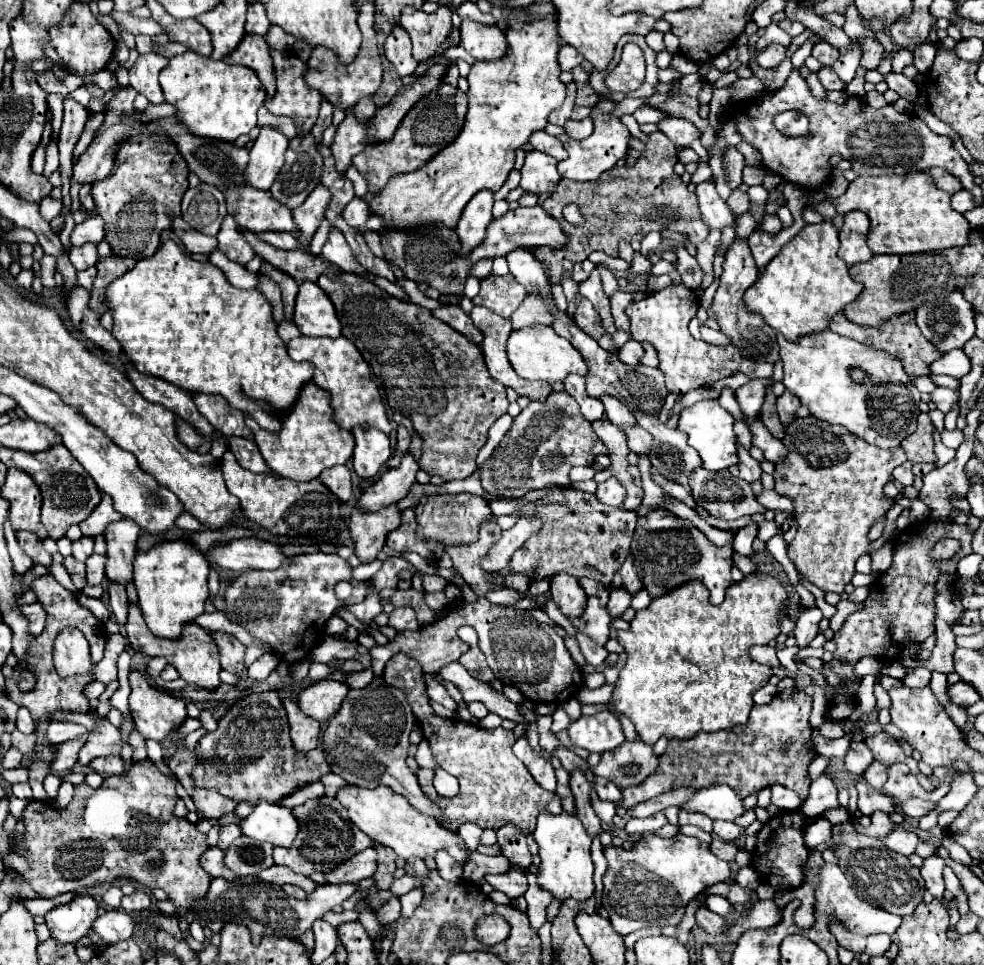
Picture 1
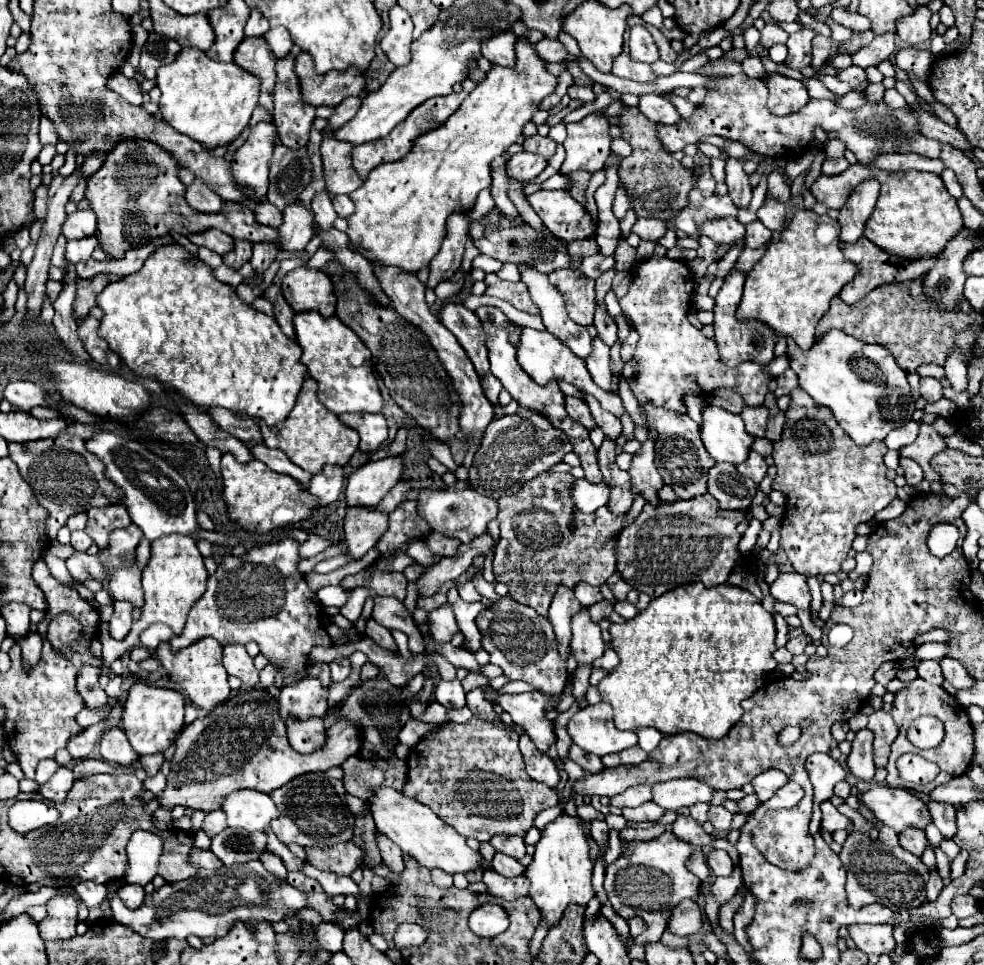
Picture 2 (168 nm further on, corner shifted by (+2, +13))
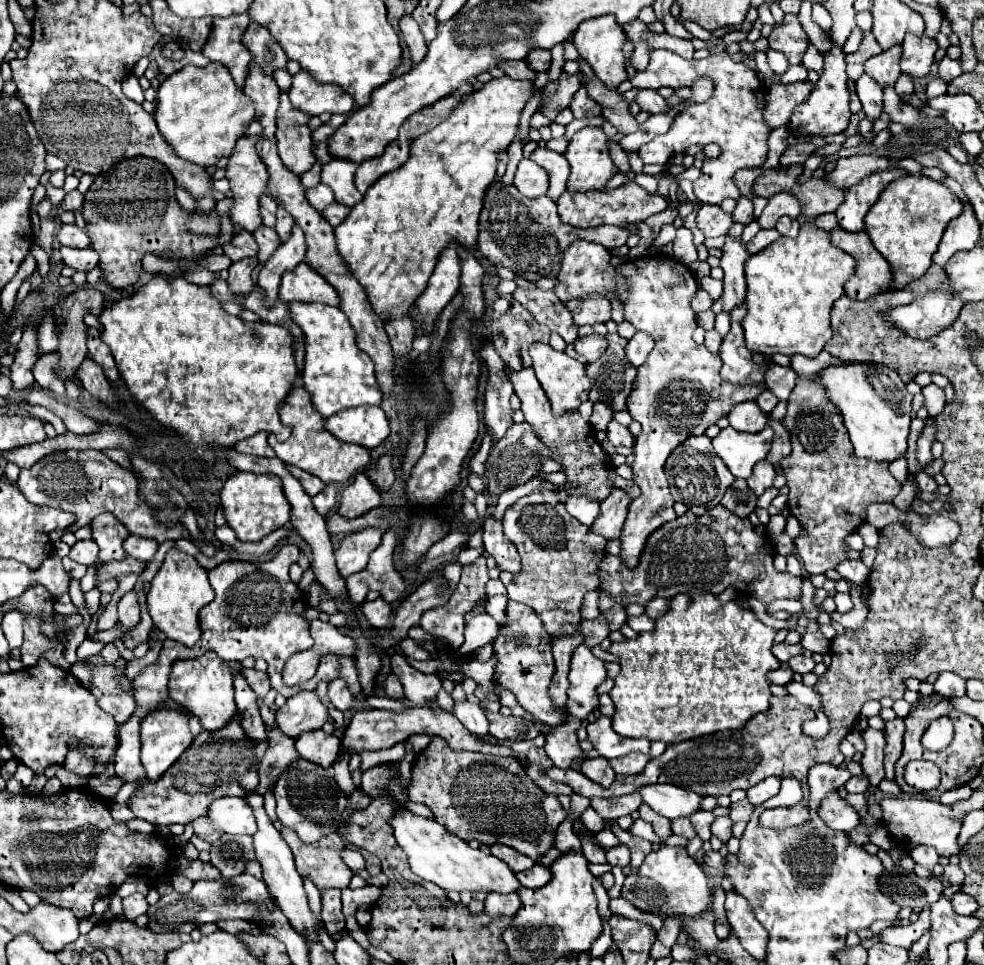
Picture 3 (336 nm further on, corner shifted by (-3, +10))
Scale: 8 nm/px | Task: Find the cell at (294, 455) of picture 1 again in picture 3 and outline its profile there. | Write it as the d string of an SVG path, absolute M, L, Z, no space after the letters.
M297 383L291 389L291 395L283 399L283 407L279 407L279 417L285 425L293 429L291 437L285 443L277 443L275 437L269 435L269 445L283 463L299 467L319 477L323 483L345 483L371 463L369 451L365 447L359 447L355 443L343 443L323 429L323 417L313 409L309 393L303 389L301 383Z

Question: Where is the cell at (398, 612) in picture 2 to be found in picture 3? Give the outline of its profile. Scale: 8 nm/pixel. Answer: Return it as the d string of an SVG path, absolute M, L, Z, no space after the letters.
M379 597L375 601L365 601L359 605L359 609L371 627L387 629L391 625L391 605L385 599Z

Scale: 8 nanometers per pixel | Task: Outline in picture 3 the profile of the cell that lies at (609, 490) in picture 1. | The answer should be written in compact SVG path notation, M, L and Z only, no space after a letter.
M569 497L565 507L567 507L567 513L583 525L591 525L599 515L599 503L591 501L589 497Z

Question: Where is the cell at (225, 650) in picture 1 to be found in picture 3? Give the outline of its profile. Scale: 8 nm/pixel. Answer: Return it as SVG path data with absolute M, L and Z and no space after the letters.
M241 669L241 675L247 679L249 687L257 693L257 697L265 697L267 691L271 689L267 673L259 673L257 669Z

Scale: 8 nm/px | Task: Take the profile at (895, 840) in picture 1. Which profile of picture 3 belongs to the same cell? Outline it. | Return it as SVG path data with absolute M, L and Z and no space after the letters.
M919 845L919 847L911 849L909 855L911 855L911 859L913 859L917 865L923 865L923 867L929 869L929 871L933 871L933 867L935 867L937 861L939 861L937 851L935 851L933 847L925 847L925 845Z

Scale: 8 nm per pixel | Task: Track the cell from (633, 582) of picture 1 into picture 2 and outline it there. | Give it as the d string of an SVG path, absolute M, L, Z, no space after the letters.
M612 576L610 580L608 580L608 586L612 588L612 592L614 592L614 598L616 600L624 600L626 598L626 594L634 588L634 586L630 586L630 584L626 584L622 578L618 578L618 576Z

